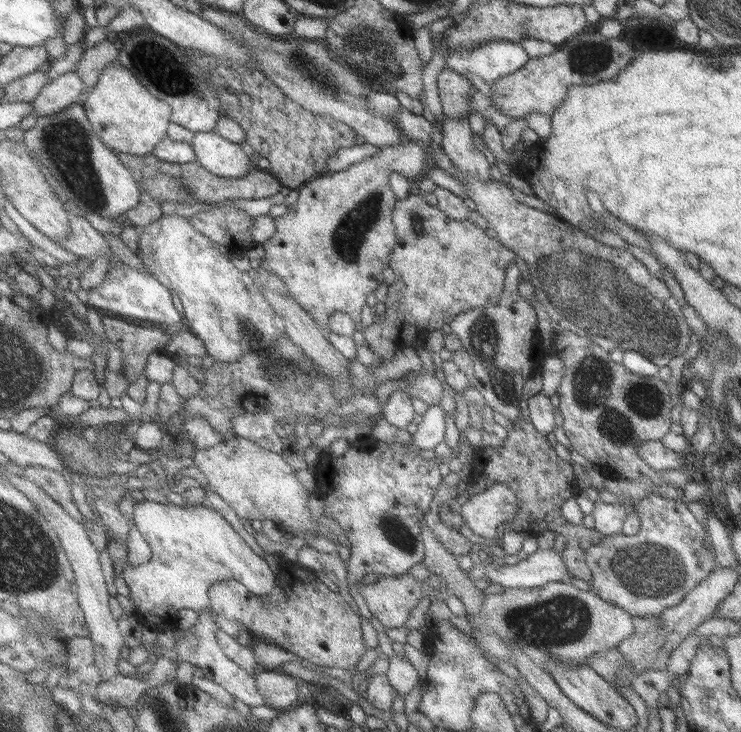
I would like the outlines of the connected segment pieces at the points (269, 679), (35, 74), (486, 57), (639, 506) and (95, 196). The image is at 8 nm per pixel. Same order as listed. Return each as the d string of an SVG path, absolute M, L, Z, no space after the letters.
M268 670L257 671L257 688L265 702L270 707L280 709L282 712L289 711L301 703L299 688L301 682L292 675L283 672Z
M46 67L39 71L31 71L29 74L17 78L4 86L5 95L1 99L3 102L29 102L31 103L39 96L43 87L51 81L47 74Z
M493 40L467 51L451 51L445 59L445 68L457 74L473 74L489 84L497 78L515 72L529 60L520 44Z
M653 492L637 501L633 511L639 516L639 531L633 536L621 533L605 536L597 544L585 548L583 558L589 567L591 581L587 583L576 578L569 578L568 581L580 591L594 594L632 617L647 617L657 615L663 609L677 604L688 590L697 586L697 583L713 570L715 556L705 529L691 515L682 499L662 498Z
M77 102L59 113L38 115L36 123L25 131L22 143L40 161L62 187L63 194L83 212L112 220L127 214L141 202L143 190L128 165L102 140L89 120L85 107Z

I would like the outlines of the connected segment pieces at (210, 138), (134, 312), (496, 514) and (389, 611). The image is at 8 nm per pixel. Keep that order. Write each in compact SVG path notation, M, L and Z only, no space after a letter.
M215 131L196 133L192 145L196 150L196 162L217 176L241 178L253 170L253 157L247 156L239 144Z
M122 263L111 266L99 287L88 292L87 306L101 309L119 316L154 322L157 326L183 325L181 312L173 306L171 291L149 273L132 270Z
M494 483L471 494L459 506L459 514L469 530L492 543L500 525L514 518L517 509L514 492L505 485Z
M403 573L381 575L373 584L363 585L357 591L383 628L399 628L406 624L409 612L421 599L421 590L421 581Z

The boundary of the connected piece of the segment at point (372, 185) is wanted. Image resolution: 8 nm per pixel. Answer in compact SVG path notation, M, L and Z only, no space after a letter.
M403 141L402 144L397 146L381 146L377 148L377 156L369 156L361 162L357 162L356 165L349 167L347 170L338 173L329 173L316 177L311 181L304 184L303 187L298 190L298 200L288 207L286 213L275 218L276 231L274 235L262 245L258 246L261 252L261 259L258 260L260 266L268 271L277 275L285 284L285 288L289 291L289 295L311 316L315 319L319 326L331 331L329 328L329 318L336 312L343 312L350 318L355 320L355 323L361 323L361 312L363 312L363 306L367 305L367 296L375 292L375 290L381 290L381 286L385 286L385 270L389 270L389 253L395 245L394 226L391 220L391 213L397 198L393 194L393 190L389 188L389 174L391 172L397 172L406 179L420 177L427 168L430 166L429 153L425 151L423 144L415 141Z

